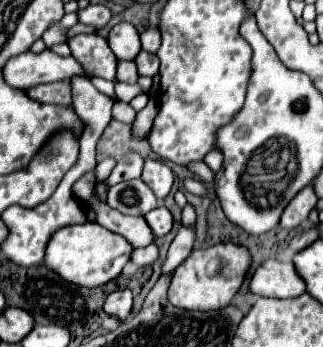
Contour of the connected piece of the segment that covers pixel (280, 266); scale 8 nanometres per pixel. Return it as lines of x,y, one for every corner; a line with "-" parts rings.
267,260
251,276
251,292
271,298
297,298
307,292
307,284
297,274
293,262

